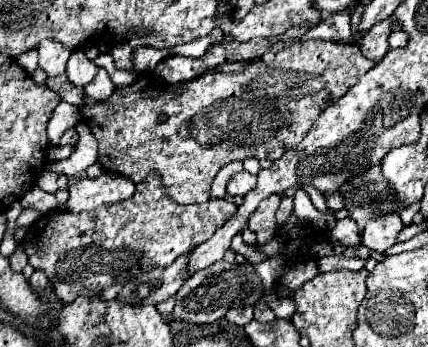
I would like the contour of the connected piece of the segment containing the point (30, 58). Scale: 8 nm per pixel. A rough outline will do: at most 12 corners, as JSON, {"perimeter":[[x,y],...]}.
{"perimeter":[[37,51],[23,53],[19,67],[33,75],[37,69]]}

